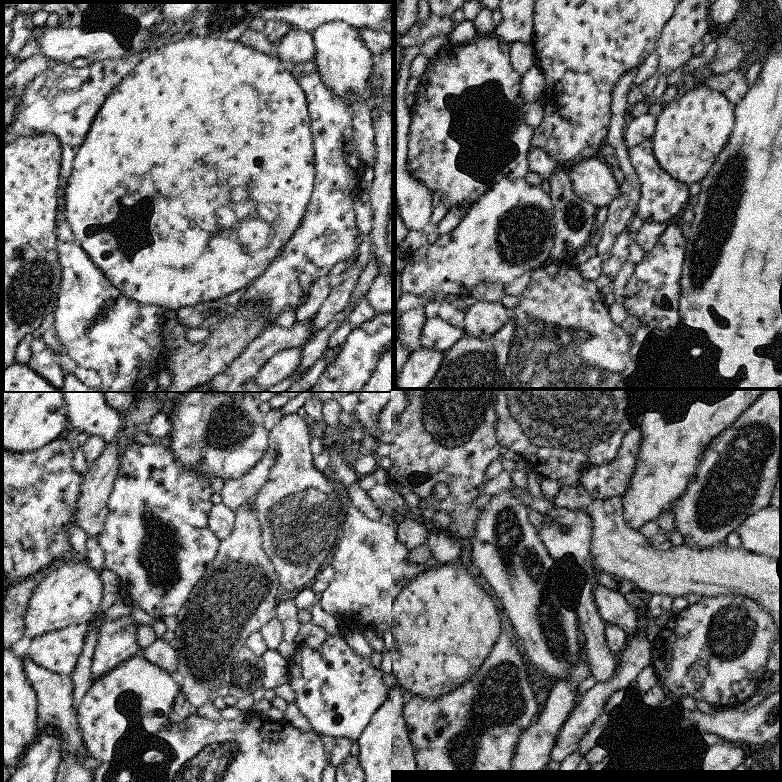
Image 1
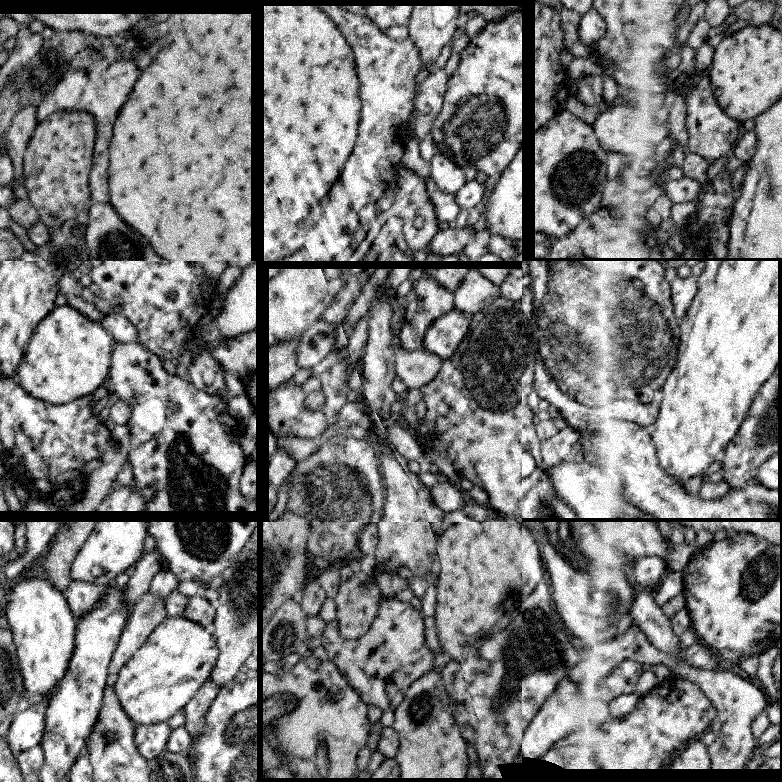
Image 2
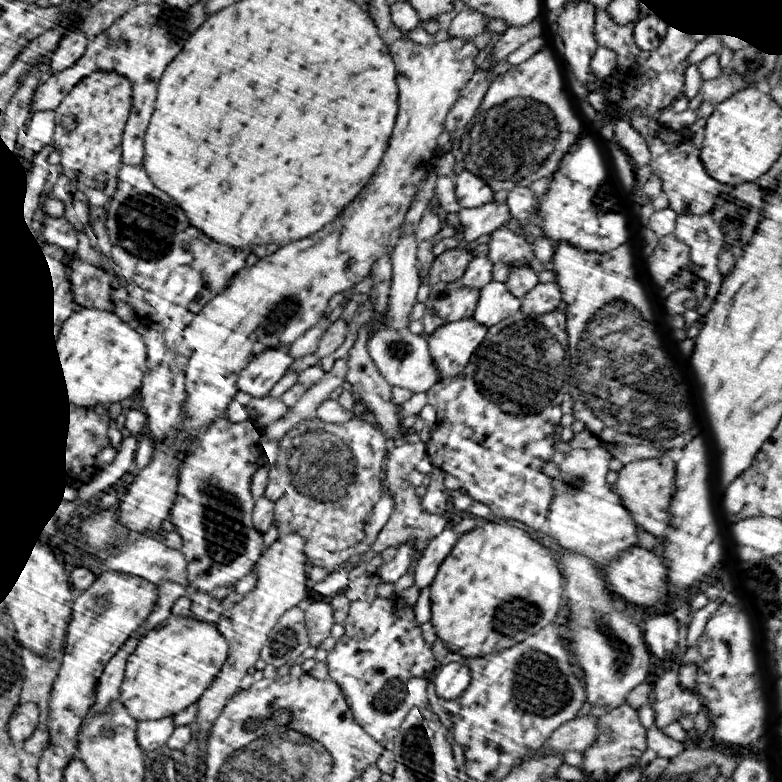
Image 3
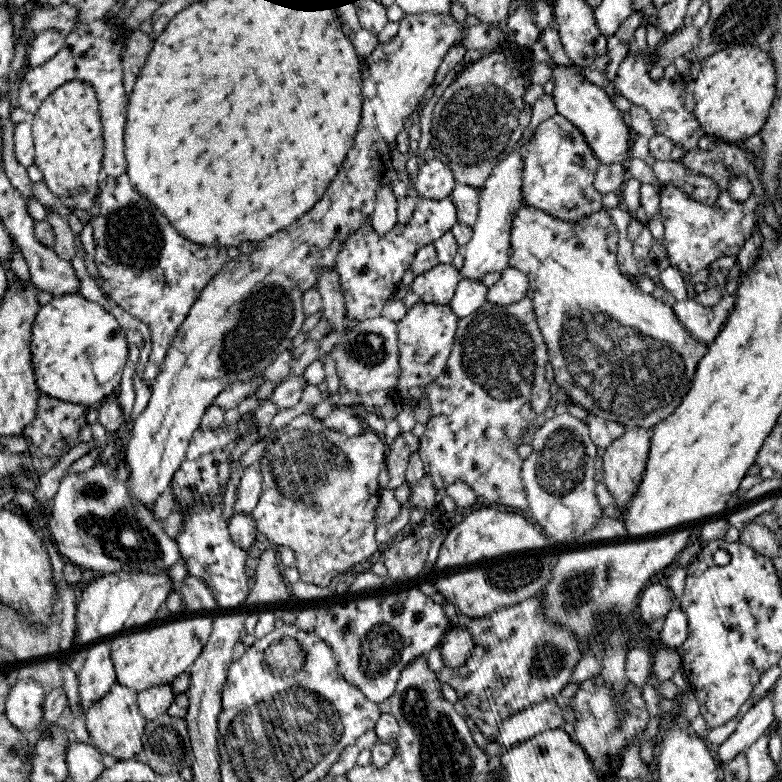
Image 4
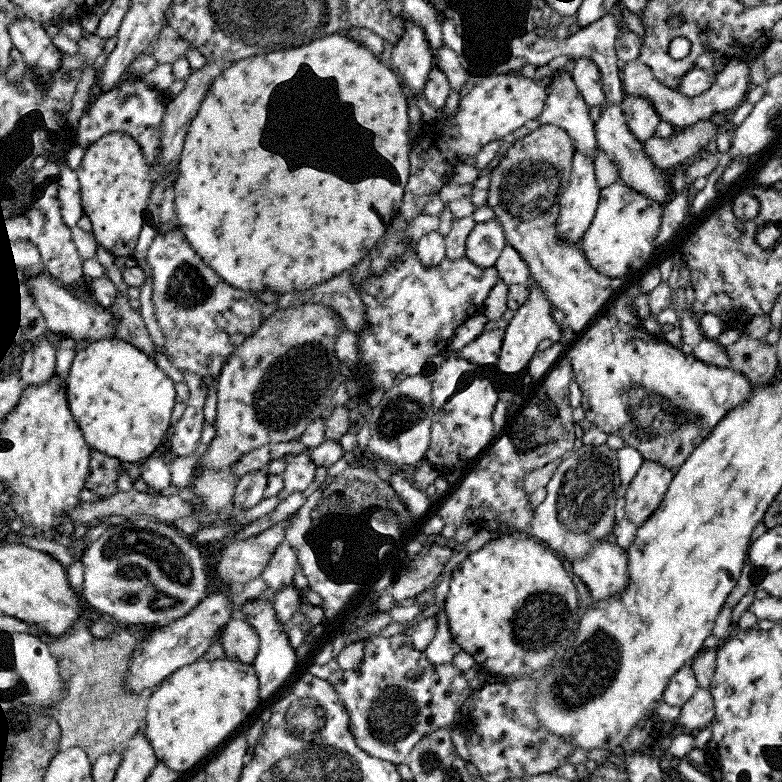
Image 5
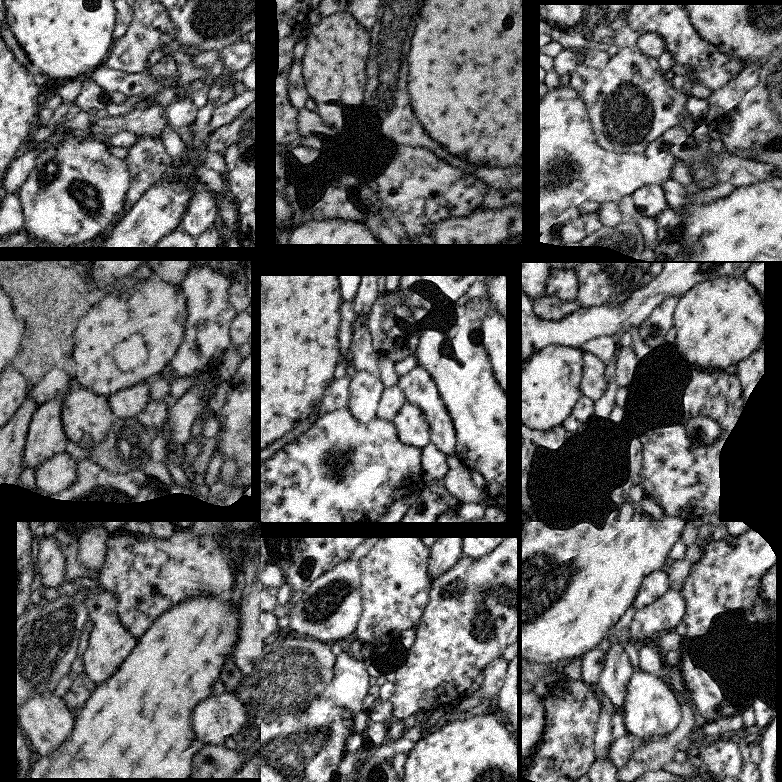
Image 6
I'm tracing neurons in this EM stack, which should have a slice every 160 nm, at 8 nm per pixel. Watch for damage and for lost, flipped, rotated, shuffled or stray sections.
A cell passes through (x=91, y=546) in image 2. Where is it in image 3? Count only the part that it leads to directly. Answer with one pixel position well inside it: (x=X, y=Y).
(x=268, y=305)

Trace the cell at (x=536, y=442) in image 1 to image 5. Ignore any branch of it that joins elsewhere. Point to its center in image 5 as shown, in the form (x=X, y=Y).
(x=663, y=402)

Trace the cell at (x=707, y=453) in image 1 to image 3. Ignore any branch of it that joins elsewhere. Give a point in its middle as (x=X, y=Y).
(x=762, y=491)

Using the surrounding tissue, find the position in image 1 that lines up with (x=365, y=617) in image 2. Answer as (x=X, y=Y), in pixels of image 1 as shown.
(x=324, y=656)

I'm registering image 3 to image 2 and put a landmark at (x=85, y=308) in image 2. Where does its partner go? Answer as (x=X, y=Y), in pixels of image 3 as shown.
(x=114, y=313)

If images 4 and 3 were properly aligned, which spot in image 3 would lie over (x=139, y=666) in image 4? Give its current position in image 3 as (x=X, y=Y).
(x=143, y=698)

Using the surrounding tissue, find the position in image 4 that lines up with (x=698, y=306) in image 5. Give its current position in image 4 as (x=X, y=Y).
(x=673, y=261)

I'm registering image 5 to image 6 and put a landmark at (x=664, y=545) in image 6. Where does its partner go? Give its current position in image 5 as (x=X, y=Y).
(x=696, y=644)

